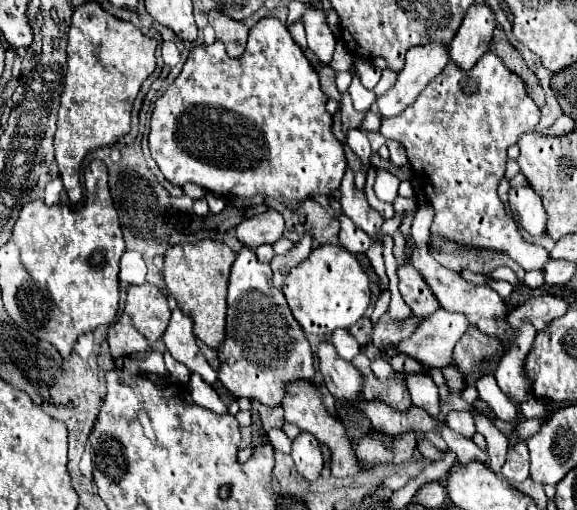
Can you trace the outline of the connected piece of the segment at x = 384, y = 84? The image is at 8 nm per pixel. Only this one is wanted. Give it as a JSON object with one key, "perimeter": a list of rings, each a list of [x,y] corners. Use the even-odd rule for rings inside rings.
{"perimeter":[[[383,70],[383,76],[381,76],[381,80],[379,80],[379,84],[373,88],[373,92],[377,94],[377,96],[383,96],[393,84],[395,84],[395,80],[397,80],[397,74],[391,74],[391,70]]]}

